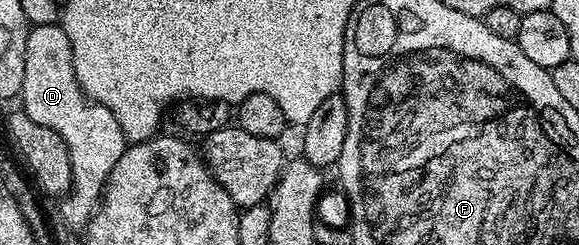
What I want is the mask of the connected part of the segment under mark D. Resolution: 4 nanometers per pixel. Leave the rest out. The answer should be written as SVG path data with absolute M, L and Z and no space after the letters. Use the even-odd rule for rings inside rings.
M63 24L34 25L26 39L26 75L22 75L22 87L18 94L24 100L22 112L34 123L50 127L66 143L72 163L72 187L59 202L60 217L68 225L87 226L97 205L102 200L102 190L108 176L114 171L118 159L122 159L126 138L118 119L102 103L84 94L74 73L70 39Z

